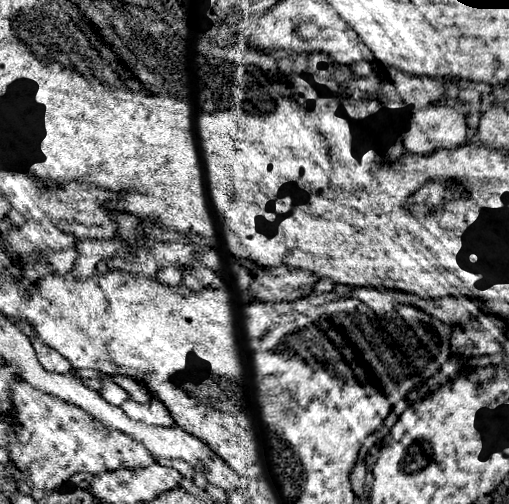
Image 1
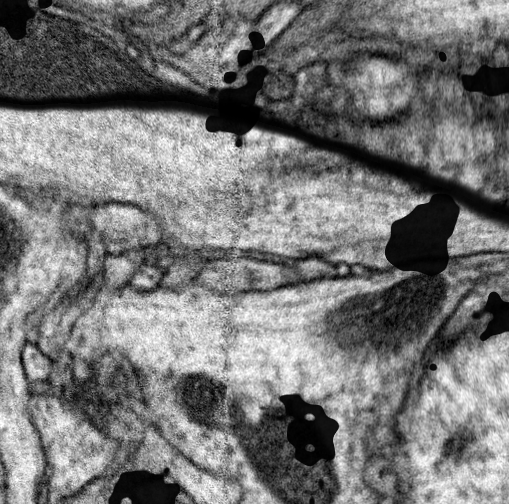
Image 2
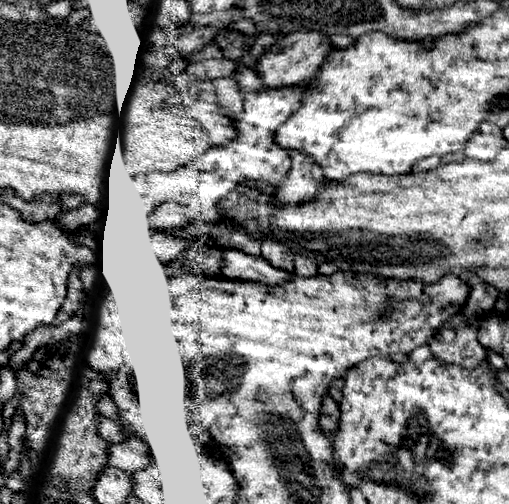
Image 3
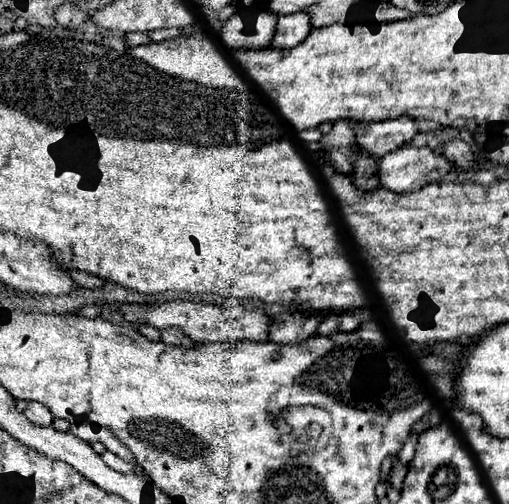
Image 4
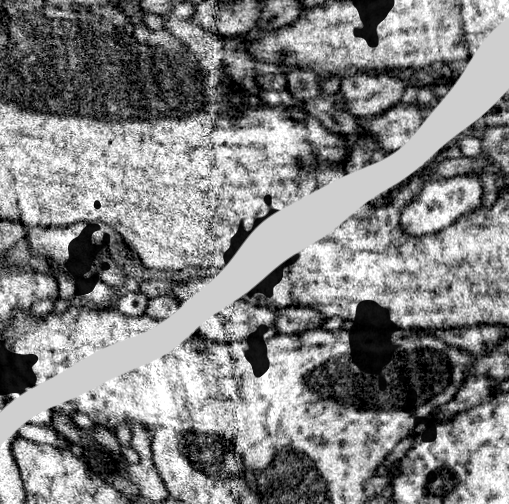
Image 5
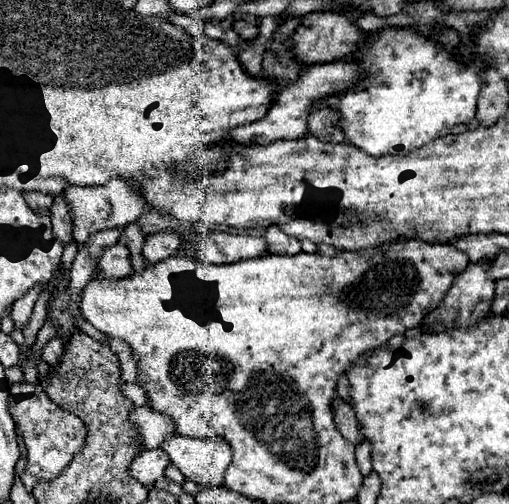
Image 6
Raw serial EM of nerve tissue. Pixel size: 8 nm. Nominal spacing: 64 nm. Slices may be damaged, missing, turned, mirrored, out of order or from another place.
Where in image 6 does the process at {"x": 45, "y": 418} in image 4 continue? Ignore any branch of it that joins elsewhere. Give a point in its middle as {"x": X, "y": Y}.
{"x": 9, "y": 353}

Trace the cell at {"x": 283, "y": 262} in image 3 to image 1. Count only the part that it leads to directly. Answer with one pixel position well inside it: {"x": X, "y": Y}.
{"x": 282, "y": 285}

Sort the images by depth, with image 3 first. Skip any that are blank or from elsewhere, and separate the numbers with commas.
3, 6, 2, 5, 1, 4

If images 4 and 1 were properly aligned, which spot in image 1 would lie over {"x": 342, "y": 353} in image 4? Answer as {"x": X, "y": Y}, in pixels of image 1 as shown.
{"x": 331, "y": 323}

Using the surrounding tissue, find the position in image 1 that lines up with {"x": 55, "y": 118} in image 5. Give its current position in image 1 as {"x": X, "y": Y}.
{"x": 119, "y": 95}

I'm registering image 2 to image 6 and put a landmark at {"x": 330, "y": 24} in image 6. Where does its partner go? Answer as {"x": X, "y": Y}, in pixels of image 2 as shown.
{"x": 368, "y": 68}

